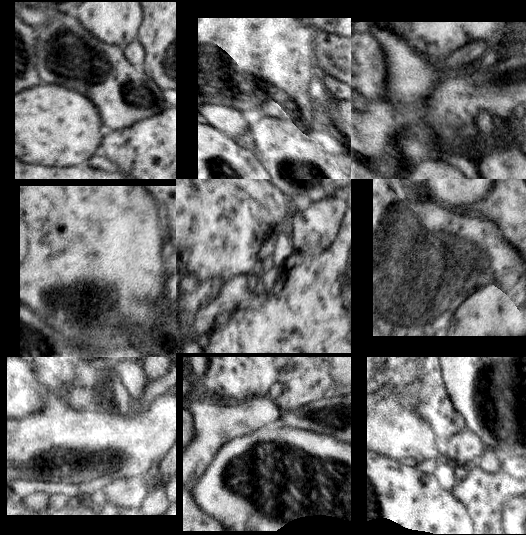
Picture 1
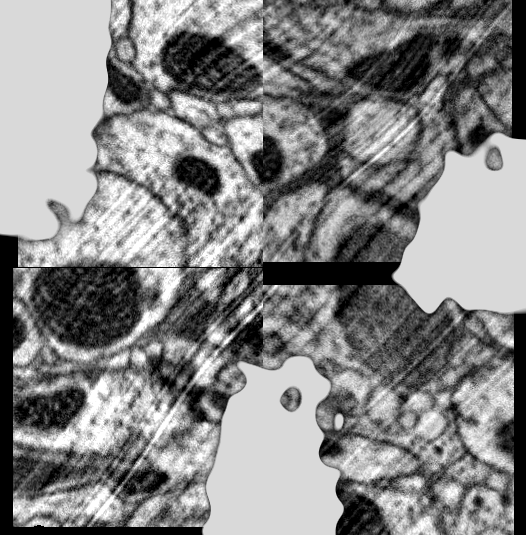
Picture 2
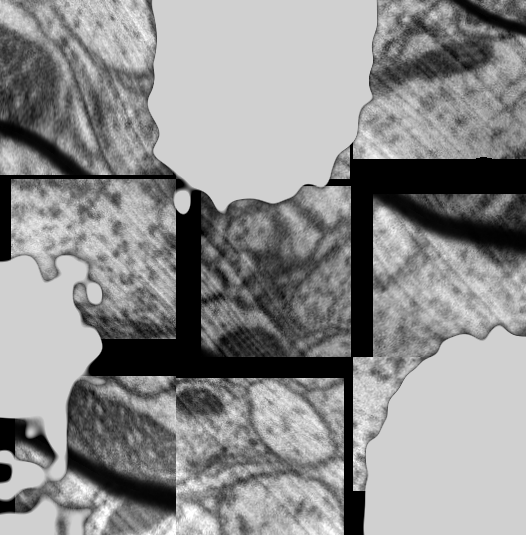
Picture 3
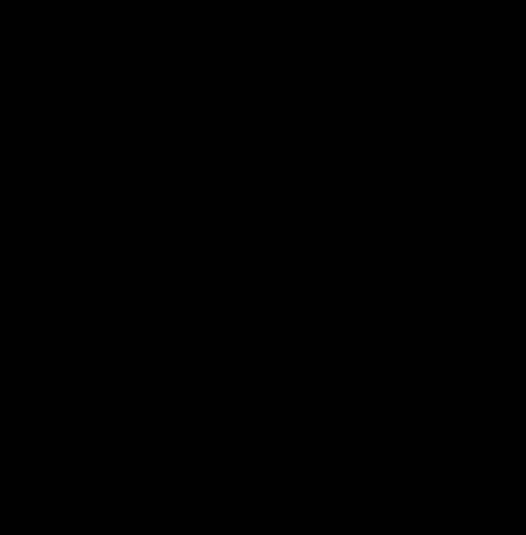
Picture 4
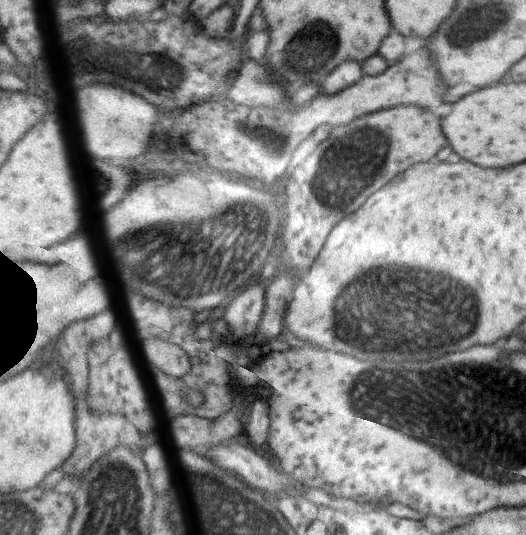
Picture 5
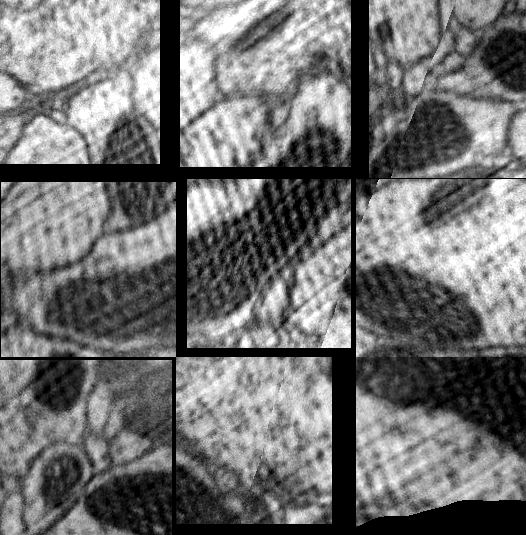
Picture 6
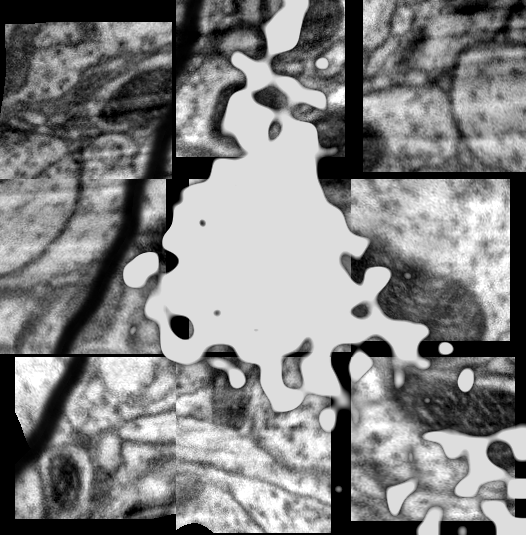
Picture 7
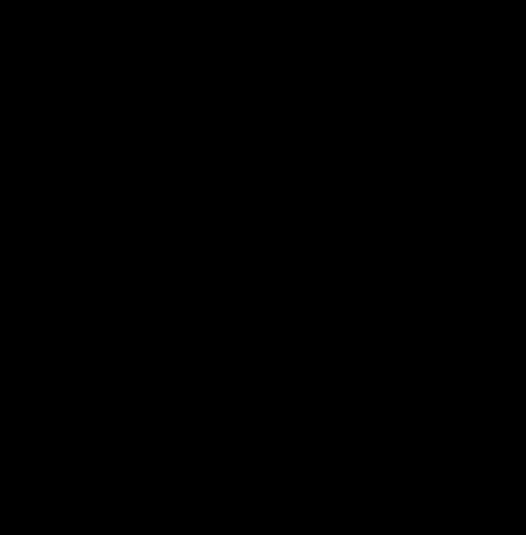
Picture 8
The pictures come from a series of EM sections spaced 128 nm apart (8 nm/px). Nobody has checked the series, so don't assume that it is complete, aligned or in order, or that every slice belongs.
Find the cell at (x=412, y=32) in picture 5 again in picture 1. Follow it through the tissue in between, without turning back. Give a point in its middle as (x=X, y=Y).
(x=111, y=12)

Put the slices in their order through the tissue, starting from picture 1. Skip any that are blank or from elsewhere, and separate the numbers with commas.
1, 2, 7, 5, 6, 3

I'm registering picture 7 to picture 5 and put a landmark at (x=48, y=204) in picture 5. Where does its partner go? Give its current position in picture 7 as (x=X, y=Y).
(x=39, y=223)

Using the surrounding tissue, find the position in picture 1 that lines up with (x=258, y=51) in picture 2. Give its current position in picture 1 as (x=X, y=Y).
(x=277, y=75)

